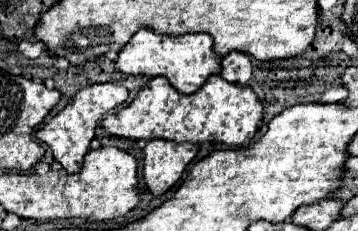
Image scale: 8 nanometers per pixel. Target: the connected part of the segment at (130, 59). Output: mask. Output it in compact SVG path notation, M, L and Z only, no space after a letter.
M142 28L132 40L118 52L114 62L116 70L124 74L146 74L146 76L164 76L170 84L182 92L192 94L196 92L208 76L220 72L220 56L212 50L212 38L208 34L180 34L168 36L154 32L150 28Z

